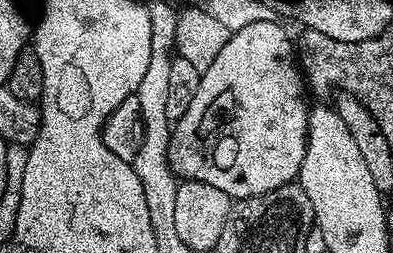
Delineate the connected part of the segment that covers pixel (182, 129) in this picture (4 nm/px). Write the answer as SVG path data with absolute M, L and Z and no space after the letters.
M279 21L259 22L258 24L248 24L241 30L234 30L229 33L226 44L218 56L203 70L200 75L200 87L198 92L194 92L194 100L190 100L190 108L186 108L186 116L182 116L174 123L172 127L172 139L168 149L168 159L170 160L170 169L177 179L190 182L201 182L210 184L214 188L222 188L229 198L239 200L241 198L253 198L259 194L270 192L279 186L285 186L288 182L297 181L302 160L306 156L306 144L308 143L308 112L309 103L304 103L304 90L306 91L306 82L302 77L301 67L298 65L297 55L294 53L294 42L286 31L280 27Z

